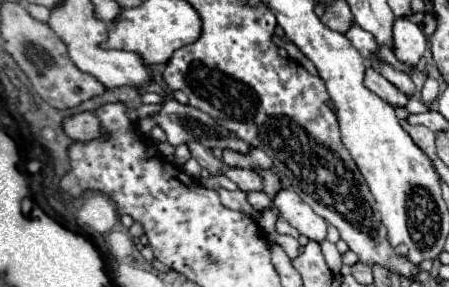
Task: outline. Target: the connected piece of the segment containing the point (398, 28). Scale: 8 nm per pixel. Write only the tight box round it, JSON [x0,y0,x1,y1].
[392,19,426,65]

